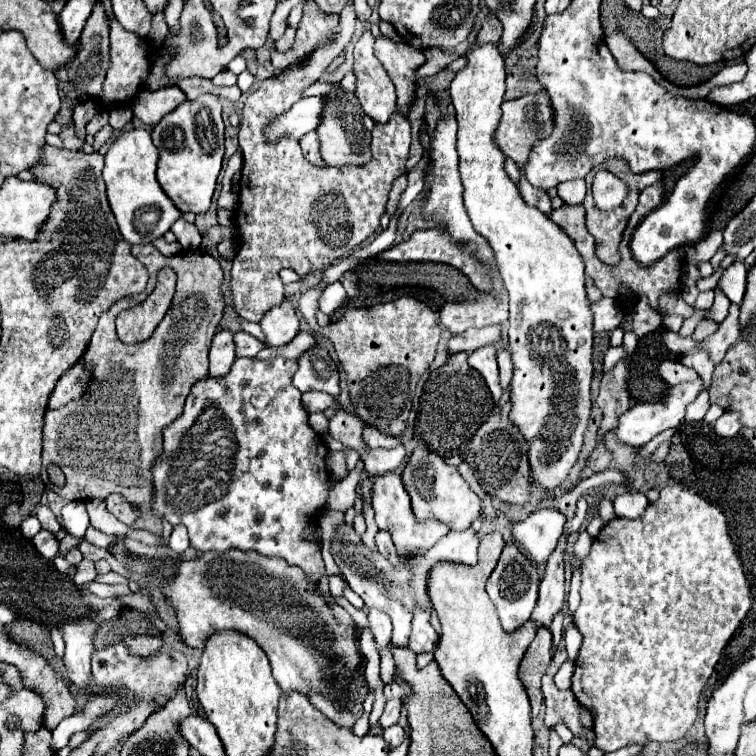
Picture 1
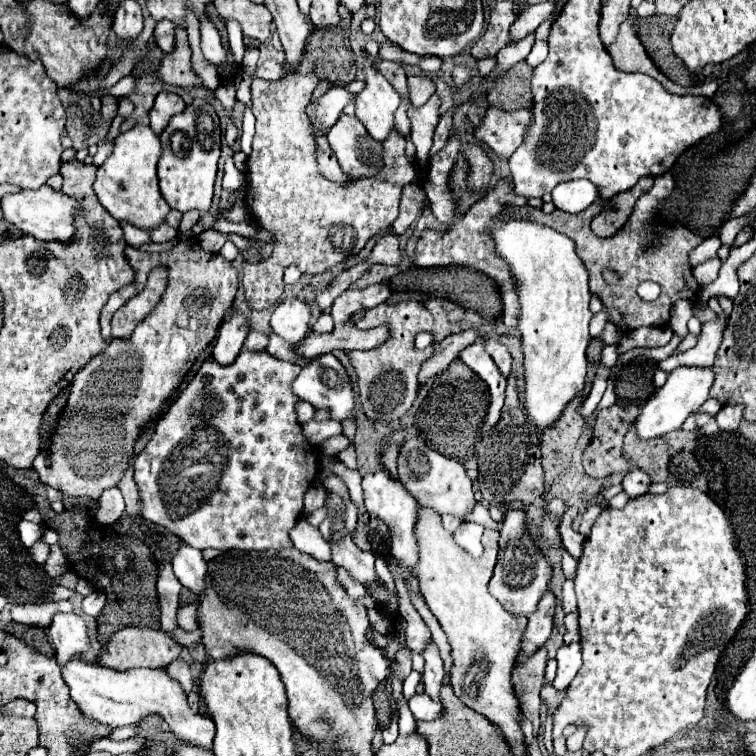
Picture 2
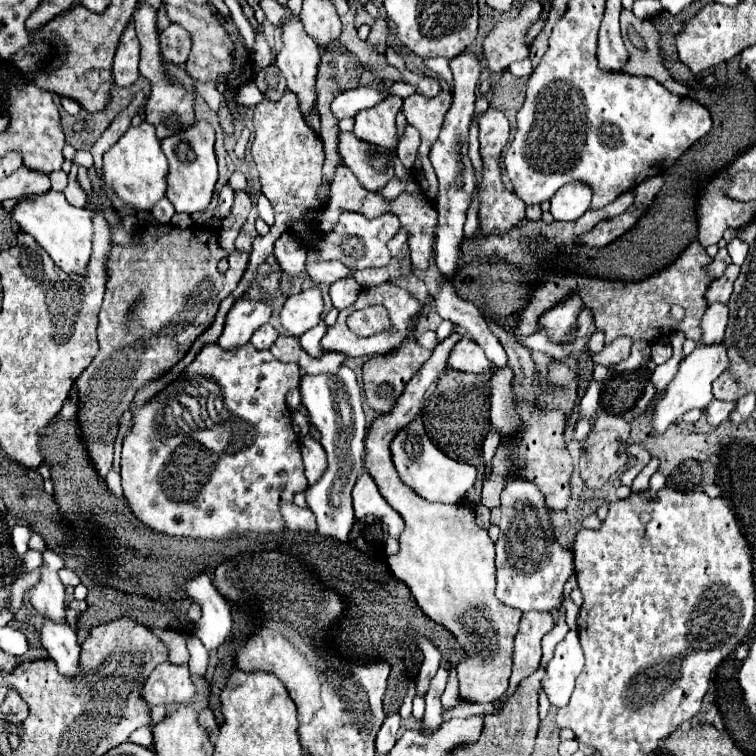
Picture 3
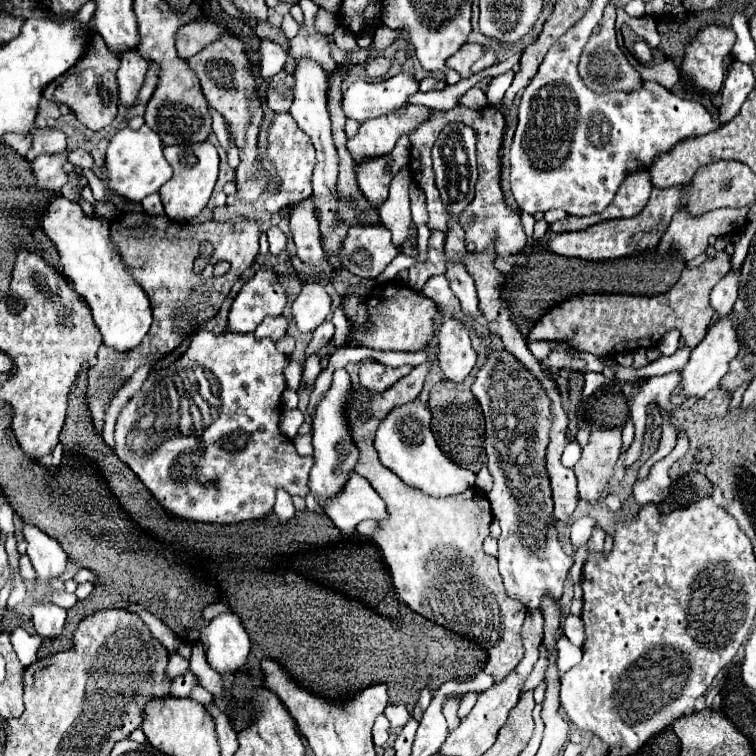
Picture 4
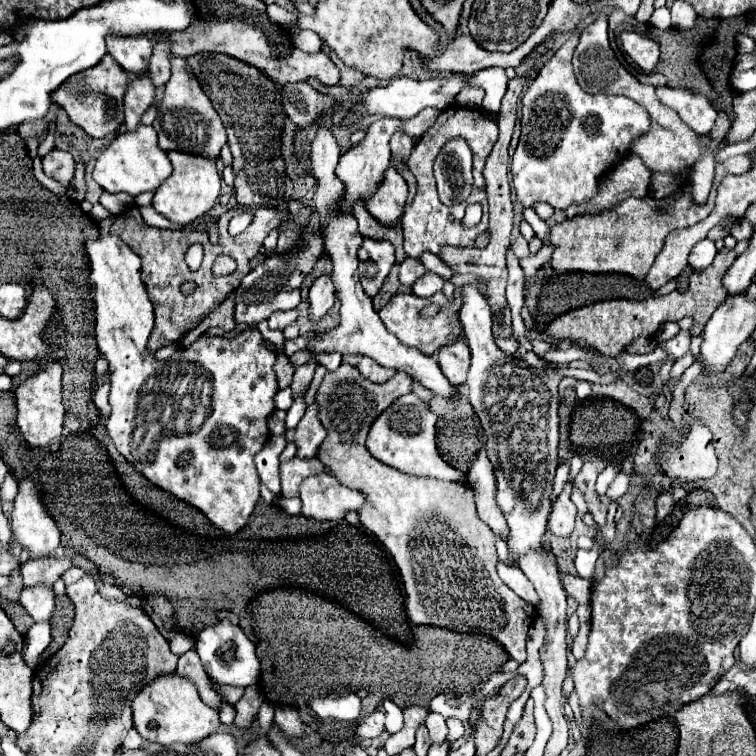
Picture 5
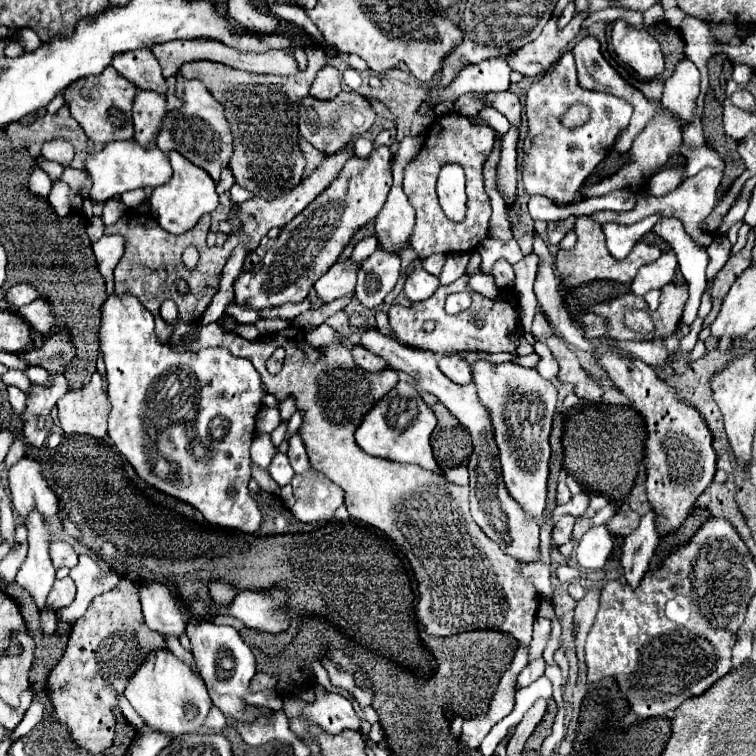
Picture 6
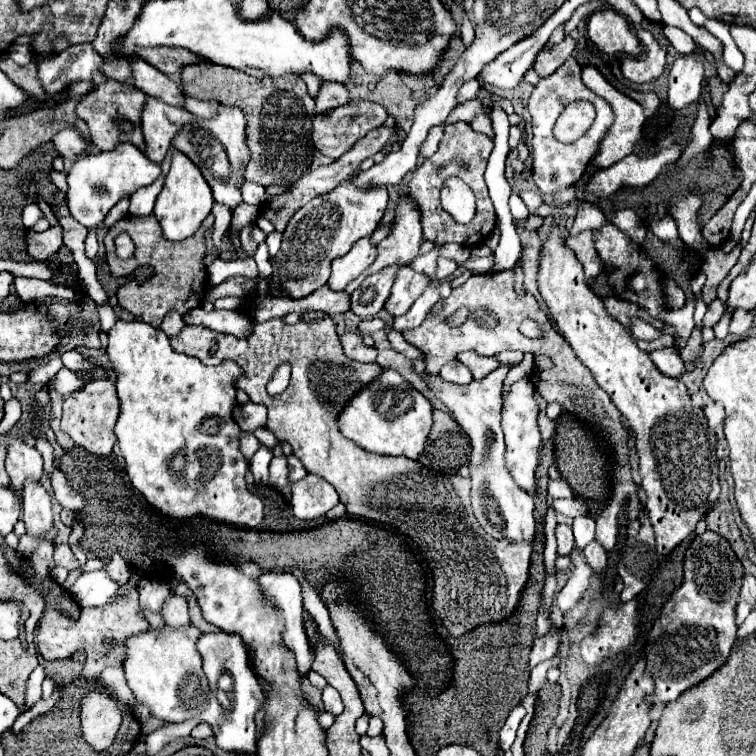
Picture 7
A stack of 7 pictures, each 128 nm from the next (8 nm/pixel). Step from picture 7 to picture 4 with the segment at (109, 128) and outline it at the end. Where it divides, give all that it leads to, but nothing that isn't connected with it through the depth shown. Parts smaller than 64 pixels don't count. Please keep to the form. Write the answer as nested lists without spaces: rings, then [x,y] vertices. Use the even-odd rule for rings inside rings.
[[[94,34],[84,60],[70,68],[60,80],[48,84],[48,88],[44,90],[44,98],[56,104],[66,104],[86,128],[98,132],[106,128],[116,118],[118,112],[118,84],[116,84],[118,66],[120,60],[116,60],[116,56],[108,52],[108,46],[100,38],[100,34]]]

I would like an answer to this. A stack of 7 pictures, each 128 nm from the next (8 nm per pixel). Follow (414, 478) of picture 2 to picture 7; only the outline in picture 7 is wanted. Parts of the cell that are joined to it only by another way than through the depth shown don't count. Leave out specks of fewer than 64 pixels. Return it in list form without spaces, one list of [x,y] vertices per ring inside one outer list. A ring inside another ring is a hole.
[[[386,368],[344,406],[338,414],[338,426],[346,438],[354,440],[368,452],[418,460],[432,426],[432,404],[396,370]]]

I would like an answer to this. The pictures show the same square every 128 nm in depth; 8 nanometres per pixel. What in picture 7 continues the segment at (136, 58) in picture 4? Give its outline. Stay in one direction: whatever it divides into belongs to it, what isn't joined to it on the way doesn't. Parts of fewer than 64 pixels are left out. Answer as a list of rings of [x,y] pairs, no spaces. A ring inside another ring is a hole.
[[[148,98],[148,104],[144,106],[142,116],[142,130],[146,138],[146,156],[160,164],[172,146],[174,136],[186,126],[196,122],[196,116],[192,116],[188,110],[164,104],[162,100]]]

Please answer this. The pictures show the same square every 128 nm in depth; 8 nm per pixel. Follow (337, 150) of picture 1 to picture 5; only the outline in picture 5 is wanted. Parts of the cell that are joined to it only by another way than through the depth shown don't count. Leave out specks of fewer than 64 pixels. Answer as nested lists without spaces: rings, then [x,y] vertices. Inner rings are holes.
[[[390,166],[386,182],[378,188],[376,196],[368,200],[366,210],[384,226],[396,226],[400,224],[404,216],[404,204],[406,204],[408,186],[404,184],[404,178]]]

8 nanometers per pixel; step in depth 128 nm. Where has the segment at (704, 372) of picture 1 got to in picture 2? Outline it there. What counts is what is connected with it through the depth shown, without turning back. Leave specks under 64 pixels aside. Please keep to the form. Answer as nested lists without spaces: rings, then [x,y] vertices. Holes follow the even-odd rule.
[[[715,297],[710,298],[708,306],[716,312],[716,320],[712,322],[704,322],[702,324],[702,332],[698,338],[698,344],[694,348],[690,348],[688,352],[682,352],[678,356],[668,356],[664,360],[658,362],[658,368],[664,372],[670,372],[676,366],[712,366],[716,352],[720,348],[722,342],[722,332],[726,328],[726,314],[719,305],[718,299]]]

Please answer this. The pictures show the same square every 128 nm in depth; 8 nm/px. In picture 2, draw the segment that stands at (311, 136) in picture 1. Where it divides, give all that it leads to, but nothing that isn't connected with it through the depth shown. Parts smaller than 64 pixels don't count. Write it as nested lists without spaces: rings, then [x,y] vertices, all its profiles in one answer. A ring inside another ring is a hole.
[[[312,130],[312,134],[314,134],[314,138],[316,138],[316,154],[318,154],[318,168],[320,168],[320,172],[322,172],[328,180],[332,180],[332,182],[348,184],[348,182],[350,182],[350,180],[348,180],[350,176],[340,168],[340,164],[338,164],[336,156],[334,156],[334,152],[332,152],[326,136],[318,136],[314,130]]]

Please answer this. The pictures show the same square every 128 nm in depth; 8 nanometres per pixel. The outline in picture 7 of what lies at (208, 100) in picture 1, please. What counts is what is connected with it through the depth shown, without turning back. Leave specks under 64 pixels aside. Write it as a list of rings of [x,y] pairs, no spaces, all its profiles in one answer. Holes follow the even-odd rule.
[[[176,152],[172,158],[172,166],[168,176],[164,178],[164,188],[156,200],[154,216],[162,228],[162,236],[166,240],[186,240],[190,238],[202,224],[202,220],[210,214],[214,206],[212,190],[208,188],[204,176],[198,172],[198,168],[184,156],[182,152]]]

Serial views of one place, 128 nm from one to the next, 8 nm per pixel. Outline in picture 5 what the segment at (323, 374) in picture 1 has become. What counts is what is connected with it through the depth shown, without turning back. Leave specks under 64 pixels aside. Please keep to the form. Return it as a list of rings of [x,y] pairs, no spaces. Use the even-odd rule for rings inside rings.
[[[322,352],[320,356],[316,356],[320,366],[326,366],[328,370],[336,370],[342,362],[342,354],[340,352]],[[280,497],[279,501],[277,499],[280,507],[290,515],[298,515],[300,513],[302,502],[299,498],[284,498]]]

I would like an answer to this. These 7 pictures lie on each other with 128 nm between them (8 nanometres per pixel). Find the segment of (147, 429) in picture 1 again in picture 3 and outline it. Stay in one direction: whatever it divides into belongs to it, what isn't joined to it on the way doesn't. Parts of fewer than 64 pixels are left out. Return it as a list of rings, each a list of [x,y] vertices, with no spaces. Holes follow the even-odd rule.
[[[192,226],[186,230],[172,228],[172,232],[162,236],[152,236],[146,228],[140,228],[134,232],[130,244],[112,244],[108,256],[106,256],[106,268],[108,268],[108,282],[106,282],[106,294],[104,304],[100,308],[100,322],[98,322],[98,354],[92,360],[92,364],[80,374],[76,380],[78,396],[80,396],[80,430],[84,444],[90,452],[90,458],[94,466],[98,468],[100,476],[106,476],[110,470],[110,458],[114,452],[114,436],[118,430],[118,420],[124,410],[130,408],[134,394],[140,386],[146,382],[162,376],[166,370],[170,370],[192,346],[192,342],[214,322],[216,310],[220,302],[232,294],[232,290],[238,286],[246,266],[248,266],[250,254],[240,250],[224,250],[218,244],[218,232],[210,232],[210,228]],[[226,258],[230,262],[230,268],[220,274],[218,262]],[[130,308],[136,308],[134,318],[126,318]]]

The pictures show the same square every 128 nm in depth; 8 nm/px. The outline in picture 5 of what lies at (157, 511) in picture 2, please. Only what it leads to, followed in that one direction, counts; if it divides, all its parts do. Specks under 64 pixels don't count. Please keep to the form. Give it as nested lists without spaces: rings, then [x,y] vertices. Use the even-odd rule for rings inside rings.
[[[116,236],[98,238],[94,242],[90,240],[86,244],[86,252],[90,256],[90,282],[94,286],[96,302],[98,350],[108,360],[112,380],[112,414],[106,420],[106,430],[114,440],[116,450],[152,484],[196,506],[212,526],[230,534],[238,532],[248,523],[254,504],[260,498],[260,478],[254,466],[254,454],[268,440],[266,418],[274,412],[274,394],[278,392],[276,374],[272,370],[276,354],[264,346],[264,338],[258,328],[248,328],[234,340],[202,336],[190,348],[178,352],[176,364],[170,364],[170,360],[158,360],[147,350],[147,341],[154,326],[154,309],[140,280],[140,258]],[[204,378],[212,382],[210,410],[208,380]],[[202,408],[214,422],[194,422],[196,412]],[[180,414],[184,418],[188,416],[188,426],[180,426],[180,432],[186,432],[190,438],[174,438],[174,422]],[[292,458],[290,462],[280,464],[280,474],[282,474],[282,494],[286,498],[294,498],[298,492],[300,482],[304,480],[304,476],[322,472],[324,464],[318,458],[312,460],[300,460],[300,458]]]

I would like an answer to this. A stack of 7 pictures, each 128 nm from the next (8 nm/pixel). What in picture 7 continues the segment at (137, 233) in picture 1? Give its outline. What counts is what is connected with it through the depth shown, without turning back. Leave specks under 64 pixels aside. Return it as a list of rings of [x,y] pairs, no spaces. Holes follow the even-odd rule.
[[[122,144],[120,148],[114,148],[112,152],[80,156],[72,164],[72,168],[68,170],[68,176],[66,176],[68,210],[70,210],[72,218],[76,222],[80,222],[82,226],[86,226],[88,230],[98,228],[98,224],[106,218],[106,214],[118,200],[132,196],[142,186],[154,184],[158,180],[158,176],[160,176],[160,166],[152,164],[144,156],[144,152],[140,152],[132,144]]]

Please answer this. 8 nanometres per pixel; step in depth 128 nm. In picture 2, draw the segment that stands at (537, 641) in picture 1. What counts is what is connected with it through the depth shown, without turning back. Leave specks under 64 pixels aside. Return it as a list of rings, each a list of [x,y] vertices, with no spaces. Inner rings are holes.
[[[540,648],[534,656],[530,656],[522,666],[514,668],[512,686],[514,694],[520,702],[520,712],[534,724],[534,736],[538,736],[540,728],[540,688],[544,684],[544,668],[548,664],[546,648]]]

